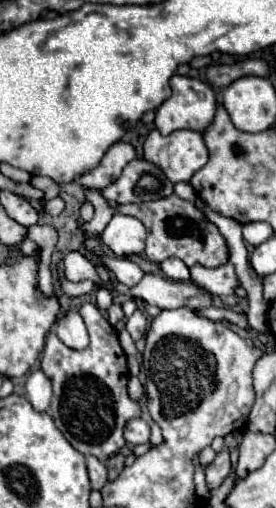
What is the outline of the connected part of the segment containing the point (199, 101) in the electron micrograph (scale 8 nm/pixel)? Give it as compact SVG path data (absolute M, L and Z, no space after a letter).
M183 75L171 77L171 89L173 89L173 95L157 109L157 117L155 117L155 125L161 131L161 135L169 135L177 129L191 129L191 131L203 133L215 117L217 93L207 83L203 83L199 79L183 77Z

